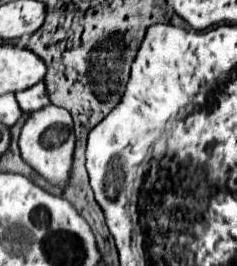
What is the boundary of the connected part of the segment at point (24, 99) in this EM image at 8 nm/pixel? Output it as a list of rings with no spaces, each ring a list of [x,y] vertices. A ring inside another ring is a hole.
[[[38,83],[26,91],[16,93],[16,99],[18,99],[18,105],[22,107],[22,111],[38,111],[38,109],[50,105],[50,97],[46,95],[44,83]]]

